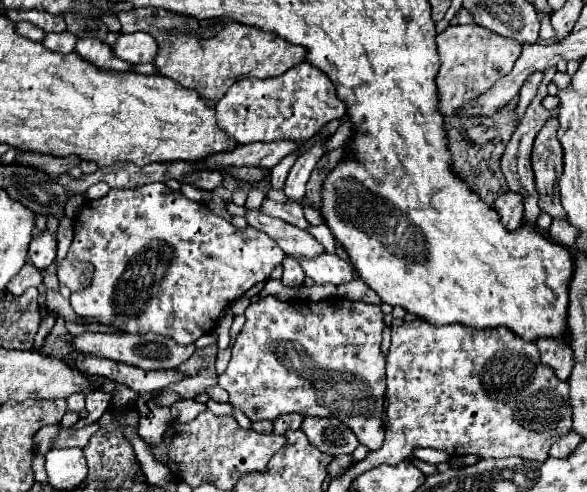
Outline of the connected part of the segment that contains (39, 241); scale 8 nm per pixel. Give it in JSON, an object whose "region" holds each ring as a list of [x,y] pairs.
{"region":[[[48,229],[40,235],[36,235],[30,241],[30,249],[28,249],[28,259],[38,267],[38,269],[46,269],[50,267],[50,263],[56,259],[56,235],[50,233]]]}

